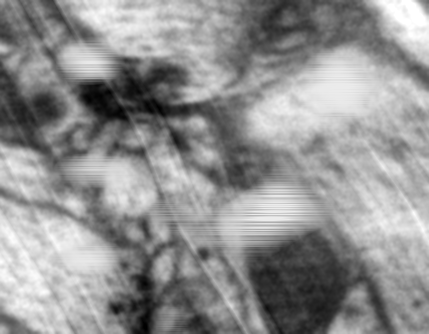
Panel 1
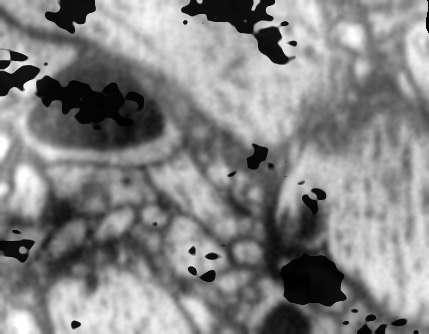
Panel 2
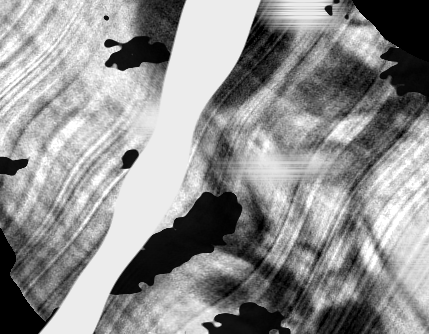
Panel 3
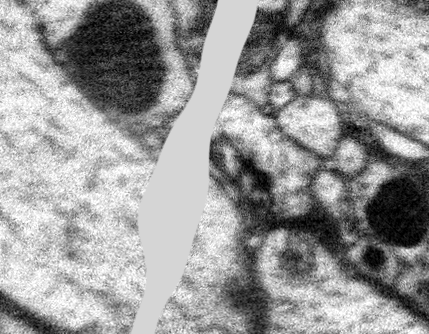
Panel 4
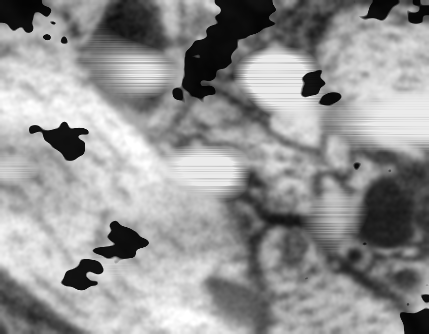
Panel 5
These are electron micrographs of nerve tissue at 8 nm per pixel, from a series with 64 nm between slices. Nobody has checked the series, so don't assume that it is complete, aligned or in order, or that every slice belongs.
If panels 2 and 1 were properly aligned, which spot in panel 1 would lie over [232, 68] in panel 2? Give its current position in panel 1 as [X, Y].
[312, 143]

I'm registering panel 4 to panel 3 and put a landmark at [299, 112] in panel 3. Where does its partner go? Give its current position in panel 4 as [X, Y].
[245, 78]

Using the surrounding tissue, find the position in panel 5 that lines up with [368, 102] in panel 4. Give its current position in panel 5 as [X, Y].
[348, 99]

